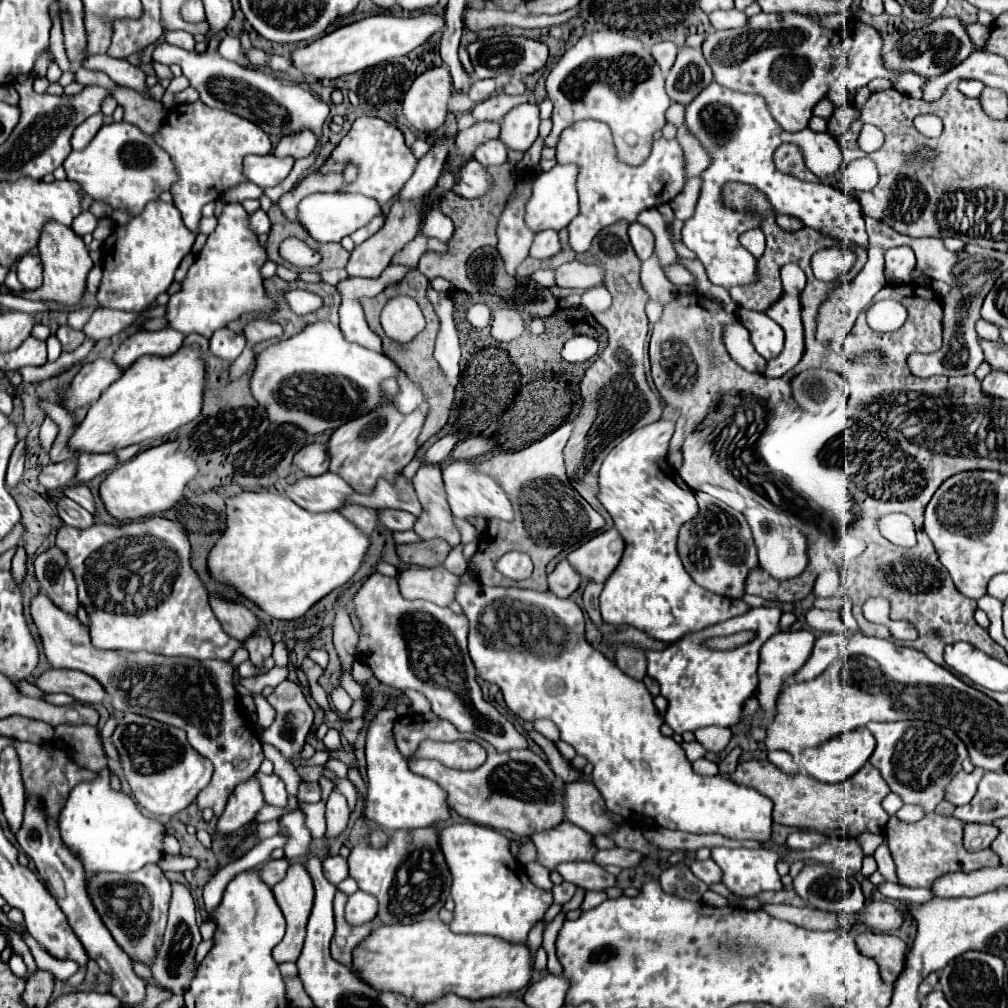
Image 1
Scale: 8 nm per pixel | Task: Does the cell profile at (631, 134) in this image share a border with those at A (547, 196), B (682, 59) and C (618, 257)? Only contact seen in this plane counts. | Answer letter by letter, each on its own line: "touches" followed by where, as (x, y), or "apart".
A: apart
B: touches (665, 89)
C: apart

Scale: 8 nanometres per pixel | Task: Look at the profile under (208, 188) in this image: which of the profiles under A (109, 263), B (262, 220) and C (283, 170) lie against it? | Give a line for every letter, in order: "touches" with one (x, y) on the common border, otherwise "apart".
A: touches (182, 217)
B: apart
C: touches (243, 161)

